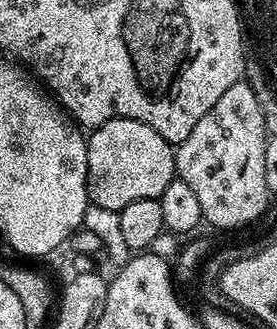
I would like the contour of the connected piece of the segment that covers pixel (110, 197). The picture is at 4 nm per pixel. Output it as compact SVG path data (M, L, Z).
M112 120L88 133L89 194L94 205L120 212L123 206L139 202L139 198L156 200L175 178L174 149L151 126L134 120Z

